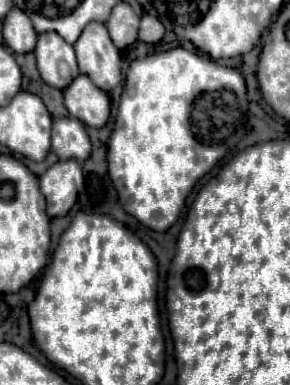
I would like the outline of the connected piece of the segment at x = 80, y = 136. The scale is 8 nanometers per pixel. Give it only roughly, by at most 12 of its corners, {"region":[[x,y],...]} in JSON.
{"region":[[55,119],[51,149],[59,159],[87,161],[91,143],[85,125]]}

